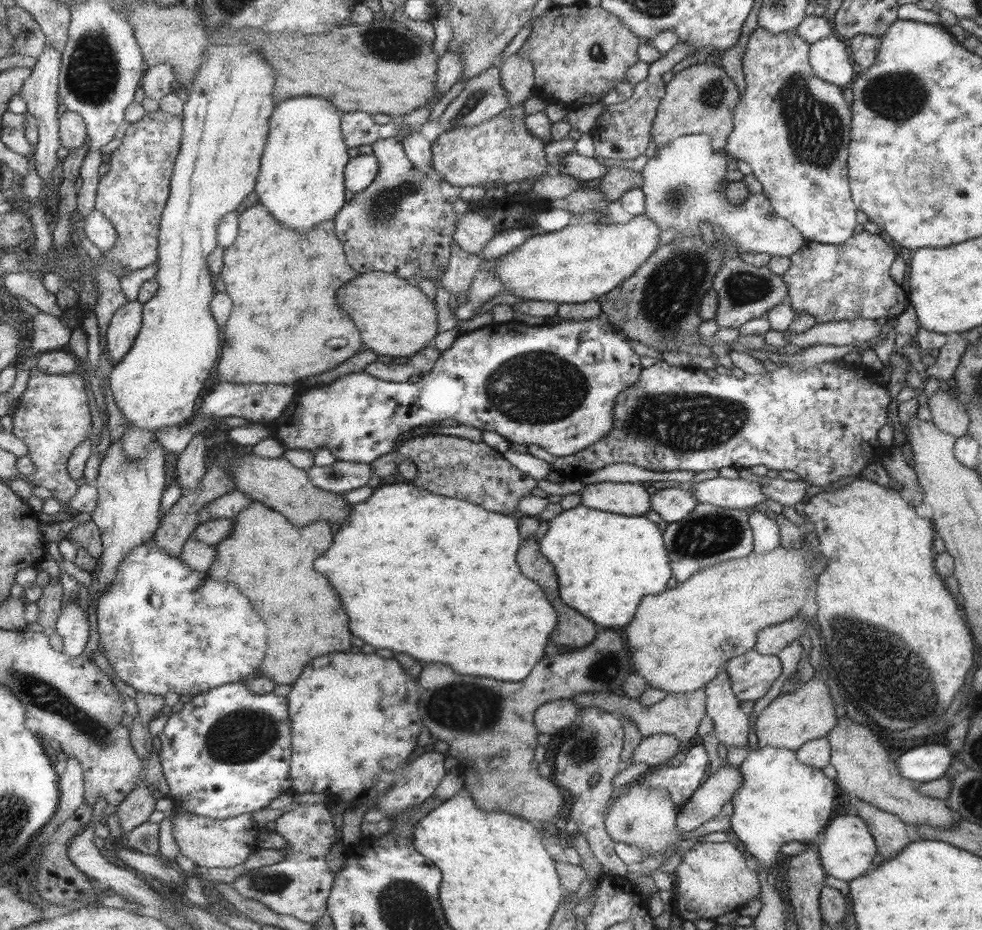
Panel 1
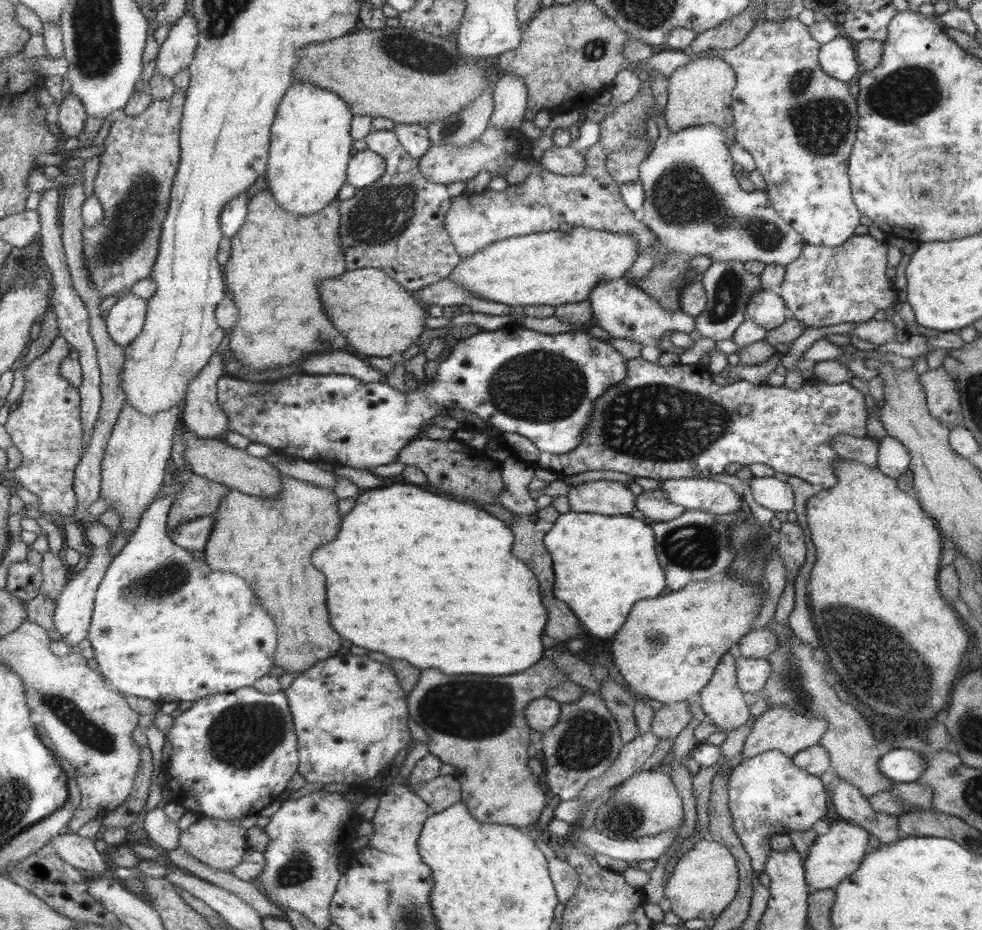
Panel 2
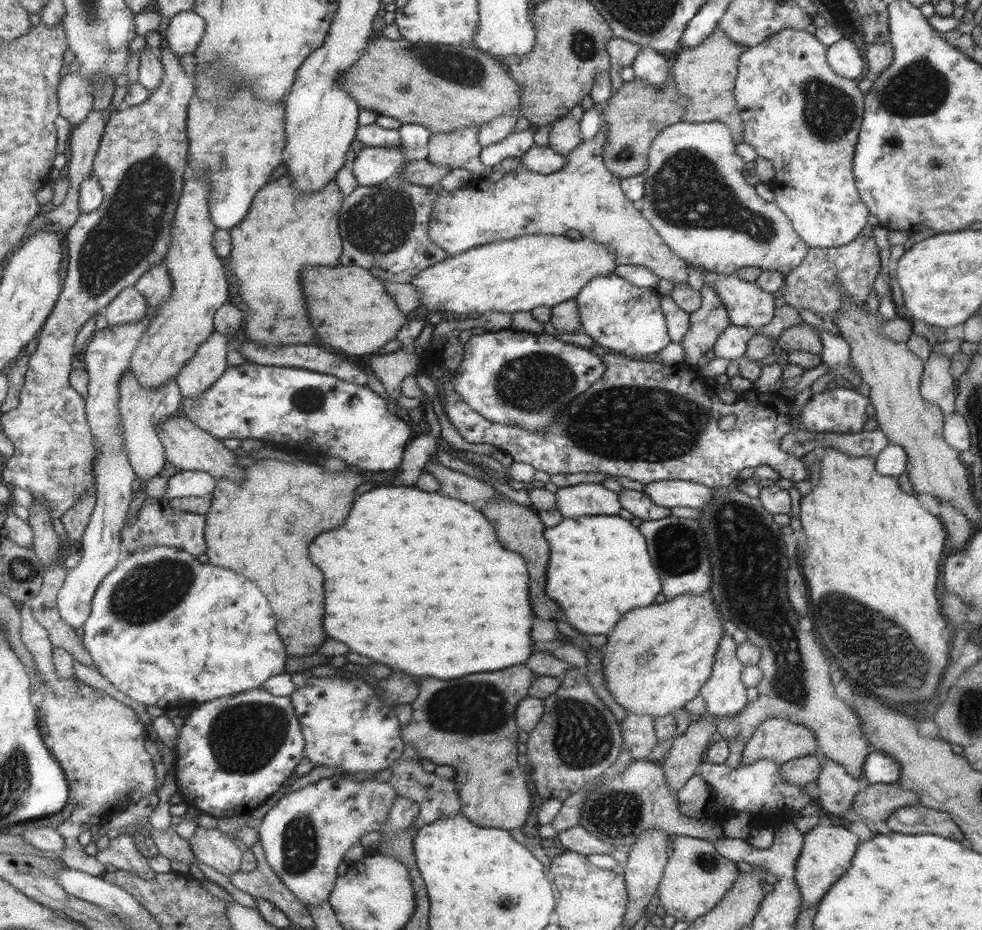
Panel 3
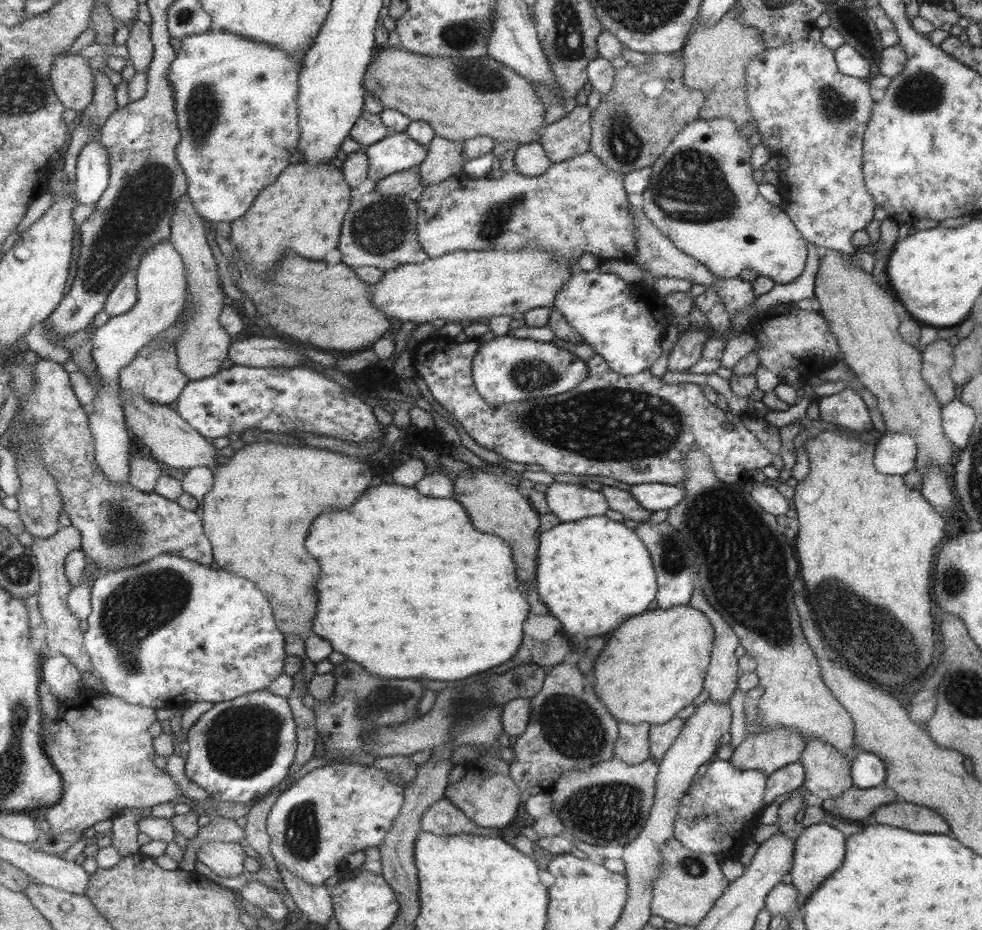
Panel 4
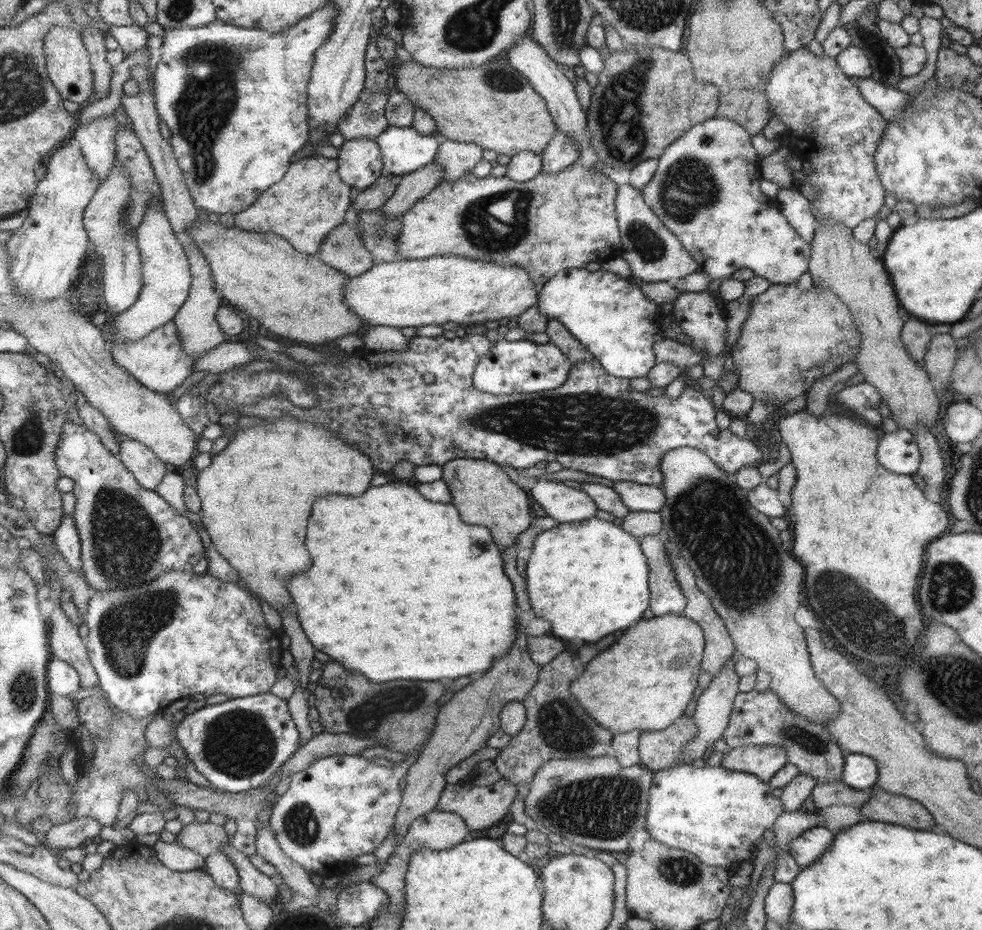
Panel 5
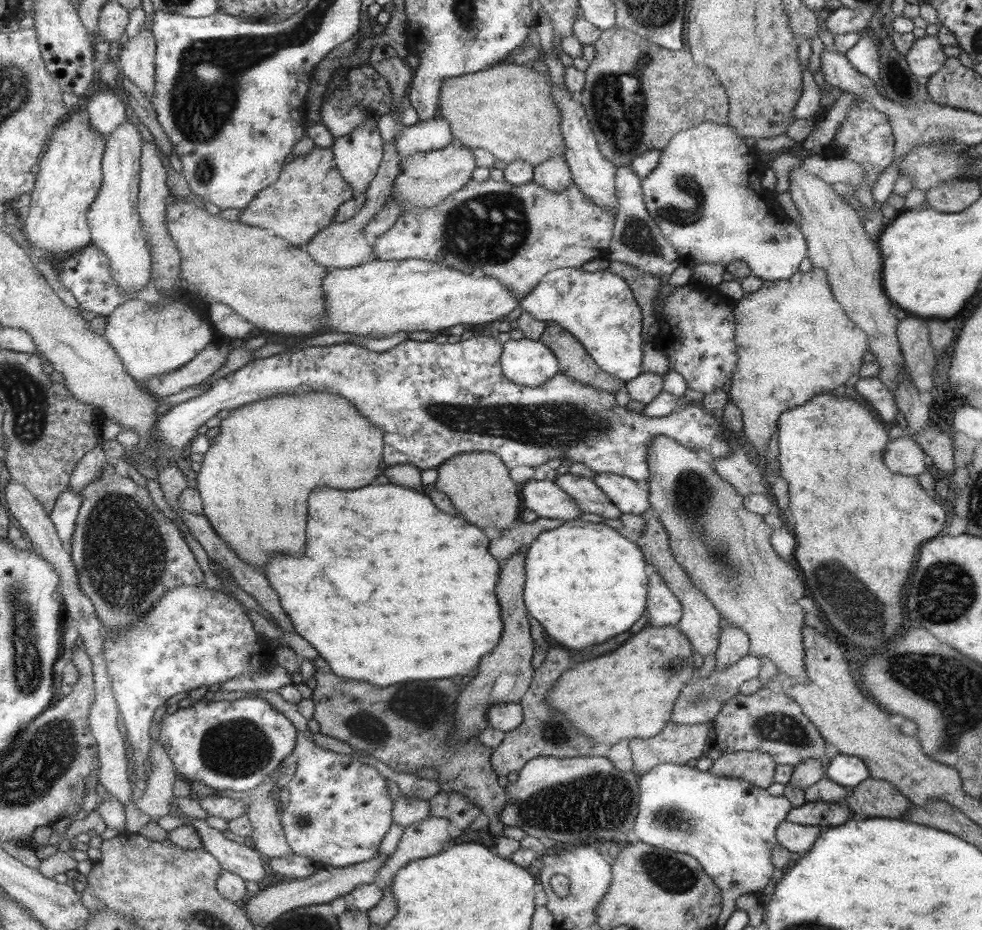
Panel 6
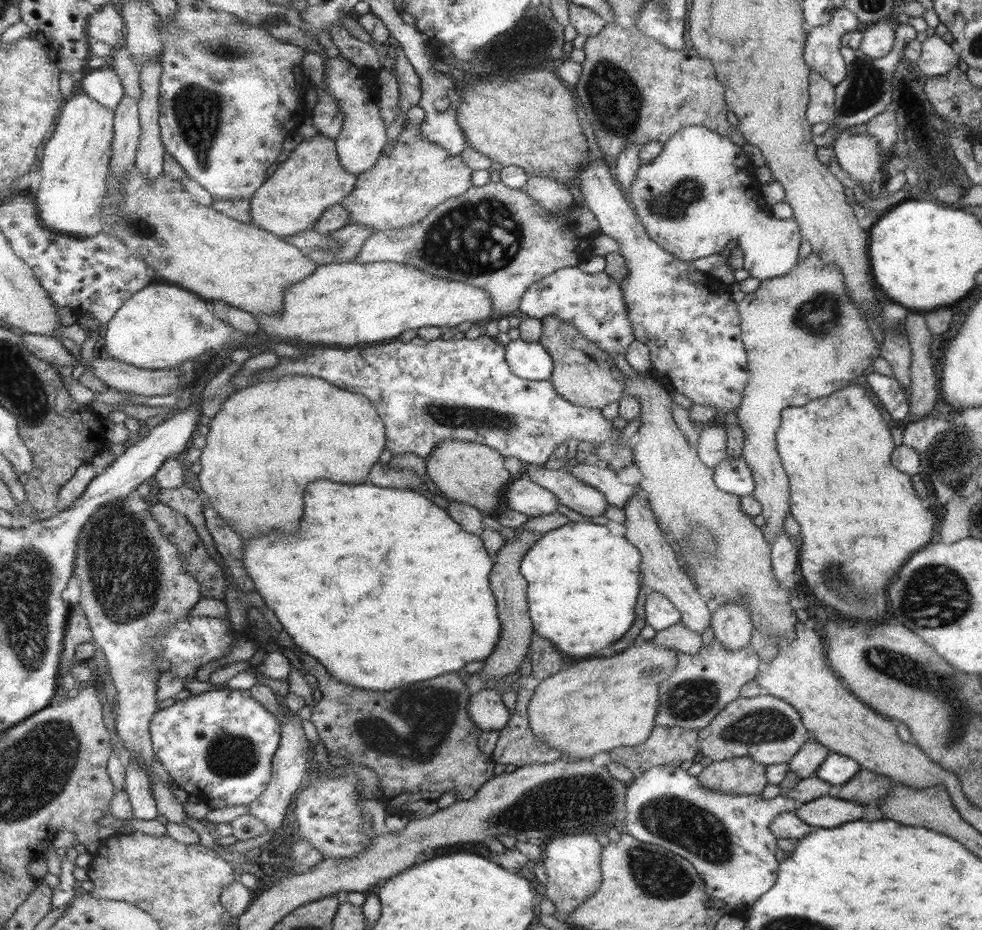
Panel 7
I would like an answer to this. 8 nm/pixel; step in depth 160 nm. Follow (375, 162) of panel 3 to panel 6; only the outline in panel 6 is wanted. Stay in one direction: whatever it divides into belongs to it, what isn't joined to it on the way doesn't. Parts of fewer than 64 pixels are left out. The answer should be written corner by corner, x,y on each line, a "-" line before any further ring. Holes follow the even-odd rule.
438,113
412,126
396,126
390,114
382,114
375,123
381,138
397,149
399,160
414,152
439,150
454,142
449,122

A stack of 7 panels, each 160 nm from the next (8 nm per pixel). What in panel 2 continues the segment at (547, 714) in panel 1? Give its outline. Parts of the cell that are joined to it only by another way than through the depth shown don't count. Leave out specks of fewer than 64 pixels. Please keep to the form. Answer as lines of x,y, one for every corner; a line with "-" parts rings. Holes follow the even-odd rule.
541,697
525,706
524,719
526,727
535,734
543,734
553,728
557,715
561,714
561,706
552,699

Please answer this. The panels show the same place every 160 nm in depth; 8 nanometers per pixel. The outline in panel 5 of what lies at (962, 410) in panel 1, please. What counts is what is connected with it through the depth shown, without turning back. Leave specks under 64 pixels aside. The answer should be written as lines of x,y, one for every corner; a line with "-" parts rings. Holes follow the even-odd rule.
932,333
924,356
923,369
933,376
938,376
941,381
941,394
949,386
949,375
957,359
959,349
953,343
954,338
950,333

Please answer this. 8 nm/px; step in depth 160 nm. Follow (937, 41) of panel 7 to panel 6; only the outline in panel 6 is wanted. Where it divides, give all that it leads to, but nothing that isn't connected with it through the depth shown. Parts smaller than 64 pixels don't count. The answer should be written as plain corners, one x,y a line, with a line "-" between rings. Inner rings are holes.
923,35
916,38
910,51
904,55
909,70
913,76
925,76
927,79
942,69
946,58
941,49
942,45
937,43
933,35

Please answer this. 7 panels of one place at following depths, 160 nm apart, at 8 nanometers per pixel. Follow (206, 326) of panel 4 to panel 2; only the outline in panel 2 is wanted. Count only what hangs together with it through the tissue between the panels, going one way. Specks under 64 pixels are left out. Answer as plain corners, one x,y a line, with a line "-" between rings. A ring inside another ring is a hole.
215,351
209,364
188,384
182,419
201,438
215,438
228,430
228,418
218,399
218,380
225,372
223,356

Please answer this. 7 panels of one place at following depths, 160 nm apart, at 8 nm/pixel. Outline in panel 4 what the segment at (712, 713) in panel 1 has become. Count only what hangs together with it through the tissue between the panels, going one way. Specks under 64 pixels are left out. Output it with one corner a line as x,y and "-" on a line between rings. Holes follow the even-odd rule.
699,589
692,592
688,605
708,618
712,625
712,652
709,653
709,664
705,672
703,689
709,694
711,702
729,702
735,689
735,674
740,675
737,668
737,660
733,650
737,648
737,636
735,631
721,620
717,610
705,600

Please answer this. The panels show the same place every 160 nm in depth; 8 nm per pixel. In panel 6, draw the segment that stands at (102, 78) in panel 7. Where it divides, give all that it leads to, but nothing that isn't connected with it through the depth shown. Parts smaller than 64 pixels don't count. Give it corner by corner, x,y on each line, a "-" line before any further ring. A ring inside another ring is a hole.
98,89
84,107
92,127
101,131
106,139
122,122
127,120
125,104
110,89

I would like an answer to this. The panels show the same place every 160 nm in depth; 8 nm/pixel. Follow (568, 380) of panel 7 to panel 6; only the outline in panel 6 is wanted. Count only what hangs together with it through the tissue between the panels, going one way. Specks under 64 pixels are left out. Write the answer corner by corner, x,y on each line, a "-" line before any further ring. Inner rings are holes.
547,323
538,340
556,355
561,374
597,390
619,390
622,380
601,370
581,342
556,323

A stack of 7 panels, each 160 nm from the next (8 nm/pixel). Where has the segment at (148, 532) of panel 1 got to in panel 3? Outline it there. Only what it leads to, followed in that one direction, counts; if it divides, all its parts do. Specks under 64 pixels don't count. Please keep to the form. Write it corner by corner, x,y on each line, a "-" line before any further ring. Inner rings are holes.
127,370
120,382
120,411
124,421
120,424
125,437
129,464
138,474
138,487
144,486
150,478
156,477
168,462
166,450
156,426
166,418
175,416
184,402
184,394
176,379
168,380
158,389
148,389
140,383
134,372

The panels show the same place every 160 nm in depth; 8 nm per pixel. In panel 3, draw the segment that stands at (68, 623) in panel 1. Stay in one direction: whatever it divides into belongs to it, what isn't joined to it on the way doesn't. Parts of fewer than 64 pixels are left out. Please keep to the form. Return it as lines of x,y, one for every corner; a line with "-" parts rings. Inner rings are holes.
165,261
152,266
136,284
149,305
146,314
147,321
125,326
108,326
94,332
80,357
83,360
82,364
90,374
86,413
100,453
96,456
97,462
95,462
96,509
79,548
83,558
79,566
68,571
66,583
58,596
58,607
62,617
73,628
84,626
87,622
93,610
92,604
99,585
108,574
111,574
120,565
126,555
125,546
122,543
122,530
125,528
129,514
131,514
130,507
138,491
138,474
129,464
125,437
120,427
124,421
120,411
120,382
132,364
133,353
136,352
140,342
144,340
147,329
151,327
149,321
158,314
162,304
168,302
172,297
173,281

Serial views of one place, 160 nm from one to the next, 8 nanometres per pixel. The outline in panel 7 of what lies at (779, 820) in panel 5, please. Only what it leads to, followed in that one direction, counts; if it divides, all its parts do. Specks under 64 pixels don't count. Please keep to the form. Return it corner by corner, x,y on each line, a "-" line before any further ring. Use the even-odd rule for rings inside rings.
829,795
801,804
794,813
809,826
818,828
835,828
846,822
861,819
864,806
847,802
847,799
830,798

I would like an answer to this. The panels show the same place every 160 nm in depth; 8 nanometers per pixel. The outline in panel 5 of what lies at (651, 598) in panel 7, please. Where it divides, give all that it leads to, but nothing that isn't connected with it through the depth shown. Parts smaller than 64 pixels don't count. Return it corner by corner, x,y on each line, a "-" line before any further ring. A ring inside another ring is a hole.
652,534
641,537
641,550
648,559
649,590
653,590
653,606
649,606
649,615
683,614
687,599
680,591
680,585
669,566
665,546

